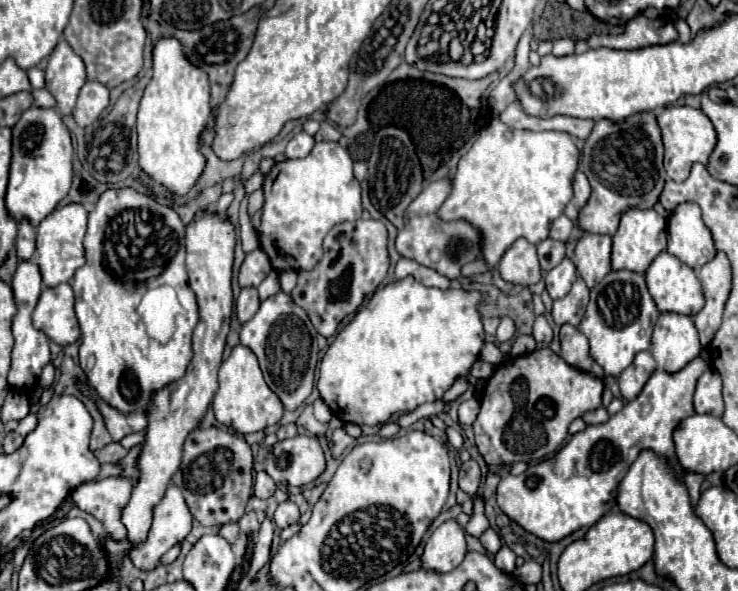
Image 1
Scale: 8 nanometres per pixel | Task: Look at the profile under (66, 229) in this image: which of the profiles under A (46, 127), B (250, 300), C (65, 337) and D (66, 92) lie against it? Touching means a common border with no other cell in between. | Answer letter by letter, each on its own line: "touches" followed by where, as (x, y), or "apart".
A: touches (45, 217)
B: apart
C: touches (56, 285)
D: apart

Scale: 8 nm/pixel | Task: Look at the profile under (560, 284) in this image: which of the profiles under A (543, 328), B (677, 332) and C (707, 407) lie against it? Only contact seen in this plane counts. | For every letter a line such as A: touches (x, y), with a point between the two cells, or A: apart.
A: apart
B: apart
C: apart

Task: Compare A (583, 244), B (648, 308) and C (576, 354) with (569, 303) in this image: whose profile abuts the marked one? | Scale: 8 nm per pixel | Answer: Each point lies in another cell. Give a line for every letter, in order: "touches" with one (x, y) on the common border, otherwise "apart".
A: touches (584, 281)
B: touches (585, 308)
C: touches (570, 324)

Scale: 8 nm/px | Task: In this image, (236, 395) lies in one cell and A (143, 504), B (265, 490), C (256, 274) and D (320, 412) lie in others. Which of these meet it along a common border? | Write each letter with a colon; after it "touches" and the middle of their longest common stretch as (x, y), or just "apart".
A: touches (218, 383)
B: apart
C: apart
D: apart

